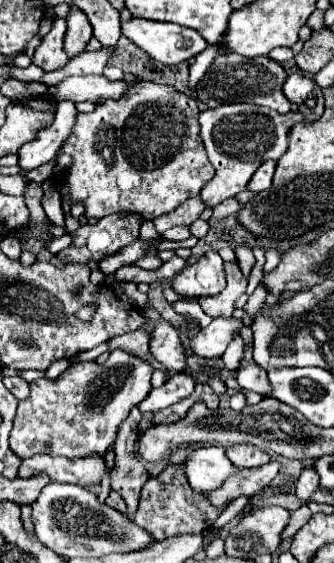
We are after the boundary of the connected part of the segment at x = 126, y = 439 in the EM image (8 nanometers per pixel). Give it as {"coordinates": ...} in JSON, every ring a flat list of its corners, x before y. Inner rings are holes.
{"coordinates":[[135,407,131,409,123,425,119,425,119,433,115,439,115,471,111,473,111,487,125,499,129,507,129,511,125,513,127,517,131,517,131,513,137,511,141,487,149,479,149,471,135,457,139,421,141,421,141,411,139,407]]}

